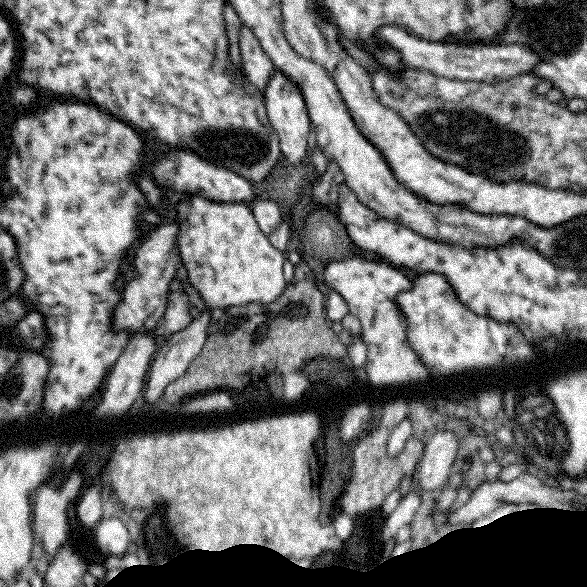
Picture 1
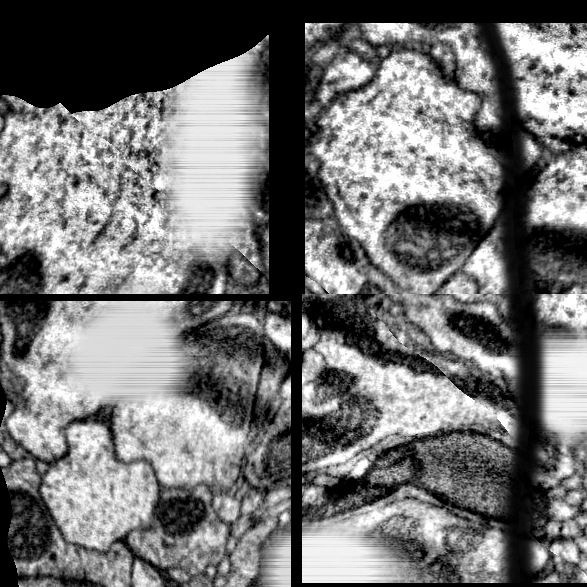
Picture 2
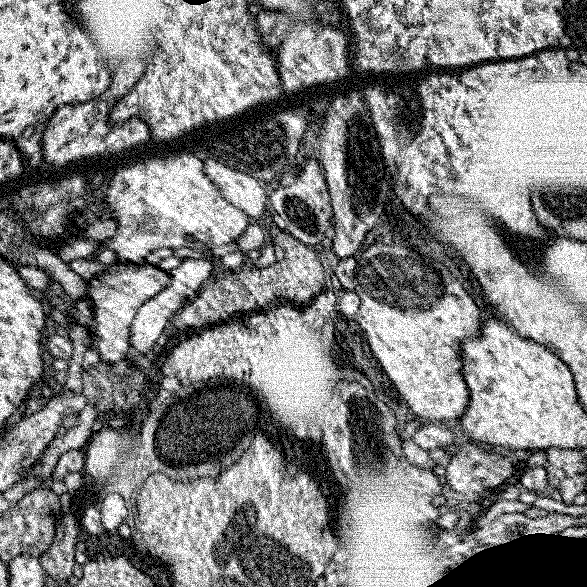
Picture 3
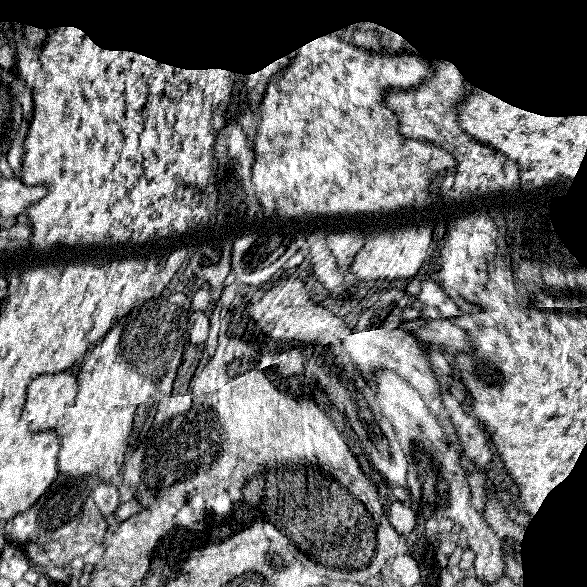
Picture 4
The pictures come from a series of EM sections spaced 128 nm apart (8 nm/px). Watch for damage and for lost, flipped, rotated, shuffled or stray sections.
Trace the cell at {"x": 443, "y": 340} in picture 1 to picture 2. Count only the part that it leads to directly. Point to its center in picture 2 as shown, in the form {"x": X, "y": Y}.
{"x": 91, "y": 496}

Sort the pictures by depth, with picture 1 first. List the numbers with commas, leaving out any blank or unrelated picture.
1, 3, 4, 2

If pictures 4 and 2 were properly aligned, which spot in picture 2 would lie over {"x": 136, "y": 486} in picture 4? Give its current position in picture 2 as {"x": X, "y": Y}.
{"x": 254, "y": 493}

